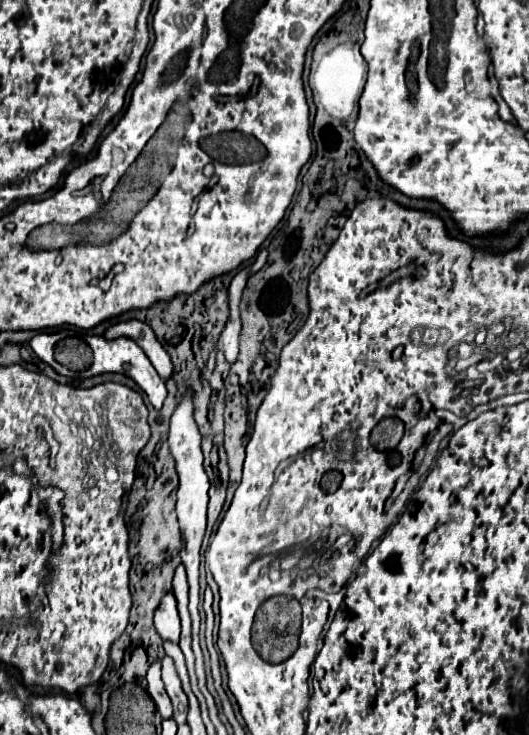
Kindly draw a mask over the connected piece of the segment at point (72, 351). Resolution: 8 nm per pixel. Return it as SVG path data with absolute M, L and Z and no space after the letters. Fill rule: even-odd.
M61 326L51 332L39 332L31 338L31 348L33 352L47 362L53 370L57 370L63 376L79 376L79 378L89 378L95 374L103 372L119 372L131 376L141 390L149 396L149 402L153 404L155 410L161 410L163 400L167 396L165 380L155 372L153 364L147 360L147 354L135 344L135 340L129 340L125 336L107 340L105 336L97 334L87 334L87 330L75 328L75 326Z

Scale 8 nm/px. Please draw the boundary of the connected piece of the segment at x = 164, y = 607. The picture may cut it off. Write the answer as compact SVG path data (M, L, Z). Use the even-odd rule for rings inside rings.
M169 592L163 596L157 612L155 612L155 628L161 634L163 640L171 640L171 642L179 642L179 634L181 634L181 620L179 620L179 612L177 612L177 600L175 594Z

